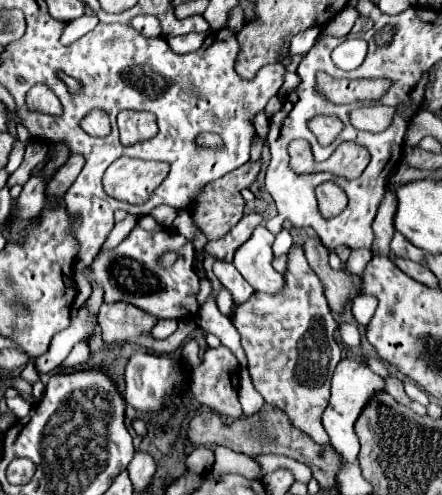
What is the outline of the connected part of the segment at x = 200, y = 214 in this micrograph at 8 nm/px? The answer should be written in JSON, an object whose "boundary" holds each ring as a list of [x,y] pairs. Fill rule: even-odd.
{"boundary":[[[248,161],[248,165],[242,165],[240,169],[224,175],[222,179],[218,181],[212,181],[204,187],[202,193],[198,193],[198,197],[194,199],[192,203],[192,219],[196,223],[198,229],[202,229],[202,233],[214,241],[214,239],[220,239],[224,237],[242,217],[242,209],[244,209],[244,199],[242,199],[242,189],[250,189],[256,179],[258,179],[258,173],[260,173],[260,165],[262,161]],[[212,215],[218,215],[216,219],[212,219]]]}

